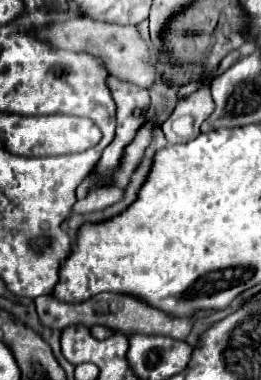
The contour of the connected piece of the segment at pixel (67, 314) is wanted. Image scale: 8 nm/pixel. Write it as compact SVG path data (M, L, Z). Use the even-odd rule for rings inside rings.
M114 293L94 295L90 301L84 301L78 305L62 303L62 301L54 299L51 294L42 295L36 299L36 313L38 313L40 325L44 325L48 329L58 329L58 331L64 331L66 327L72 327L72 325L84 325L88 329L94 325L104 325L110 331L126 335L126 337L142 333L142 335L168 335L172 339L184 339L192 329L188 319L166 317L166 313L152 309L146 303L134 301L134 297L122 297L122 295L114 295Z

